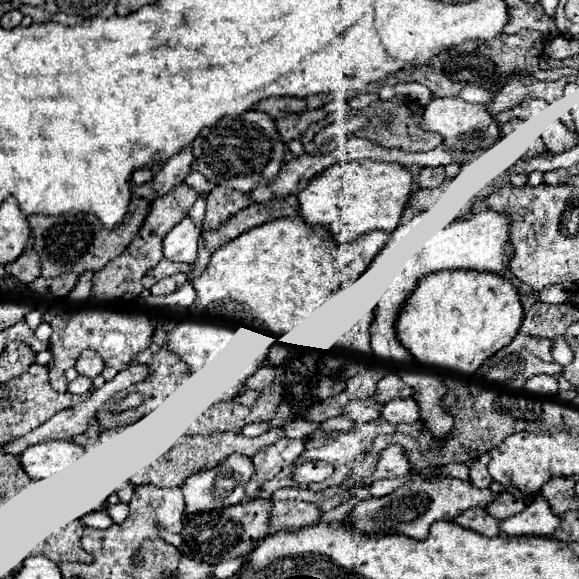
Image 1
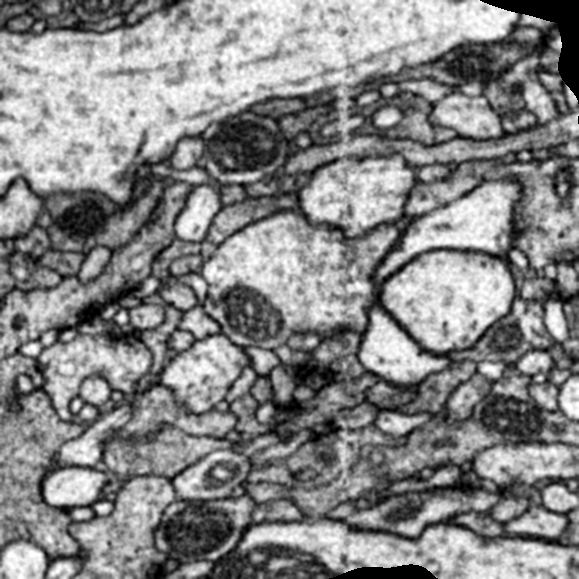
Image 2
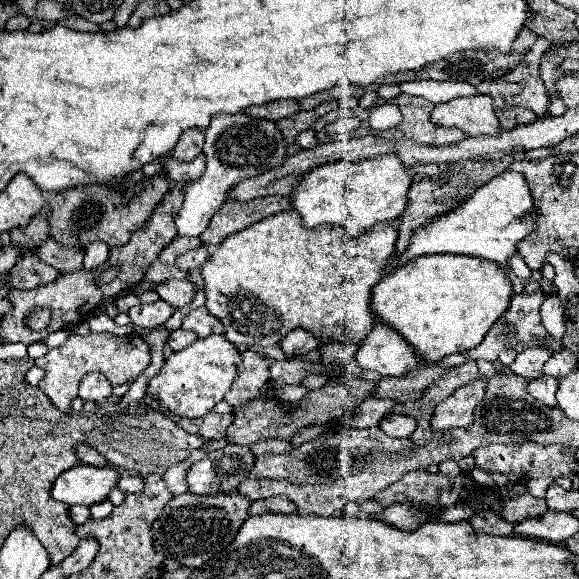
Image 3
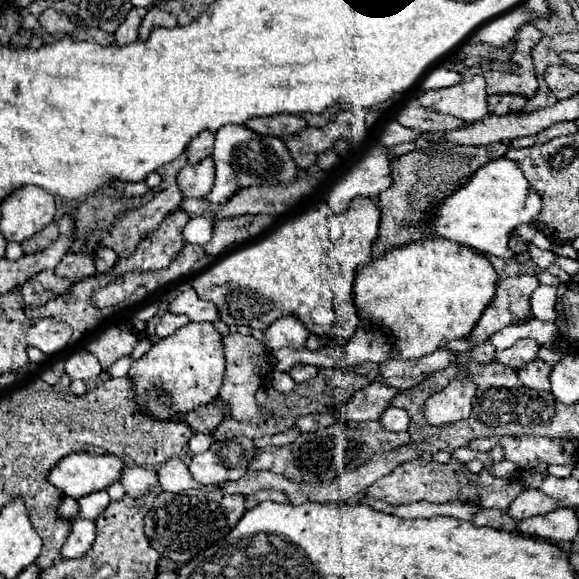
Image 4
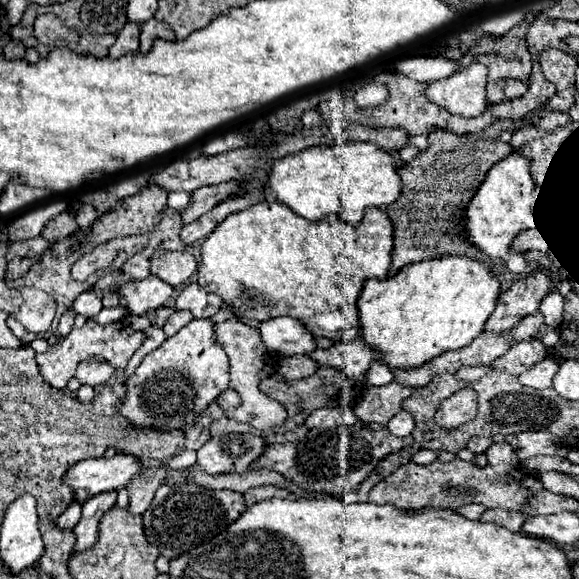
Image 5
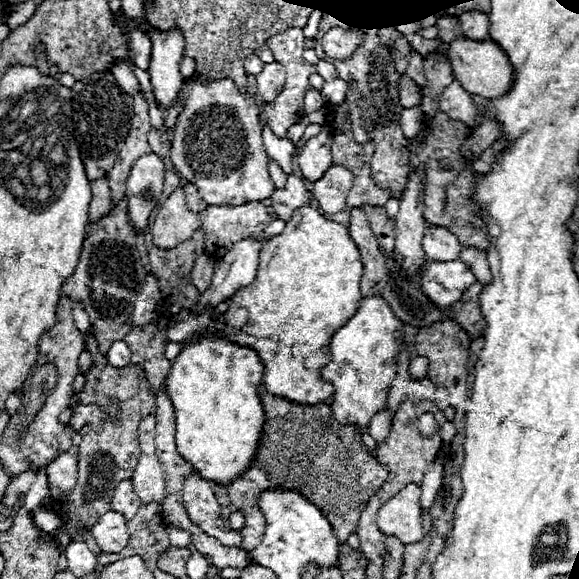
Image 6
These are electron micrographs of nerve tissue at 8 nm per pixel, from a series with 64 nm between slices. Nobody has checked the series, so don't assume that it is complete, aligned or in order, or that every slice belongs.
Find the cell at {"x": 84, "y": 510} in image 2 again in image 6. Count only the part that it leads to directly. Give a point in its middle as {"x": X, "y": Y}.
{"x": 133, "y": 0}

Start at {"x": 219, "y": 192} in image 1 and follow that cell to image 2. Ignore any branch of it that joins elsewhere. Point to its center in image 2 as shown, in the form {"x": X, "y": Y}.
{"x": 231, "y": 194}

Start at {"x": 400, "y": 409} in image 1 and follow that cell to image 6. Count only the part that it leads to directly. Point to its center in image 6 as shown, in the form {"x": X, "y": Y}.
{"x": 119, "y": 356}

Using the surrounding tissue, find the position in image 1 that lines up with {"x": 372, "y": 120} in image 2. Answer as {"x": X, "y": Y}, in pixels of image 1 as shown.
{"x": 368, "y": 125}

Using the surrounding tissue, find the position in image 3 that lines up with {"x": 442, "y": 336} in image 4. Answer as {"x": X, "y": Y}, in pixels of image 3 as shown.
{"x": 451, "y": 348}

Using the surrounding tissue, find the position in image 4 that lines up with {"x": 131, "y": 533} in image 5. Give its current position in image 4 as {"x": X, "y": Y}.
{"x": 129, "y": 533}

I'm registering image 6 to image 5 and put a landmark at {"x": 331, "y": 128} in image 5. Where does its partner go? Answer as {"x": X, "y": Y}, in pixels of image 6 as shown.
{"x": 409, "y": 380}

